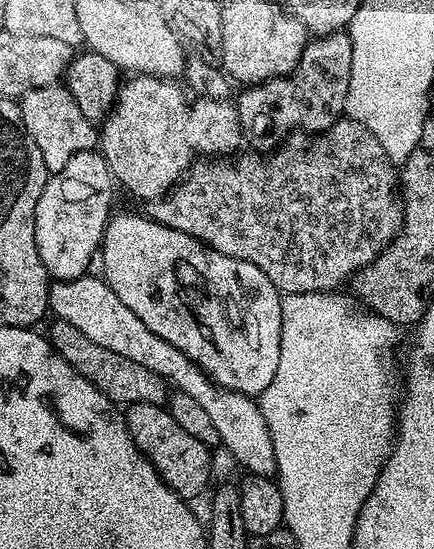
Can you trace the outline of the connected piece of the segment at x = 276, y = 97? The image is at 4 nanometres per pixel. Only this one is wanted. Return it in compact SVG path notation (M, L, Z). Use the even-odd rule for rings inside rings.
M346 31L328 32L308 39L297 66L289 75L278 76L260 84L242 89L239 100L234 101L246 143L255 150L274 150L292 134L318 134L333 126L344 115L349 94L349 70L353 62L351 37Z

